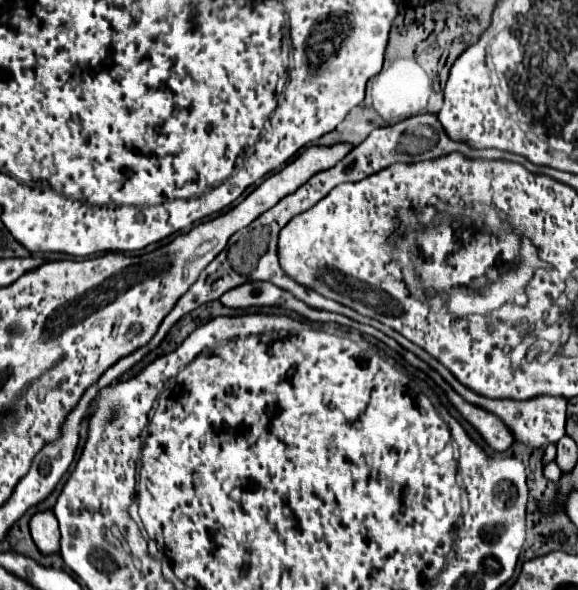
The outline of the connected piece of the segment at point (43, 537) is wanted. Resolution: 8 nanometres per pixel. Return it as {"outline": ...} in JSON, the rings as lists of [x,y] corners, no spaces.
{"outline":[[[52,511],[36,513],[30,521],[30,531],[32,531],[32,539],[42,555],[58,553],[60,533],[58,533],[58,521]]]}

